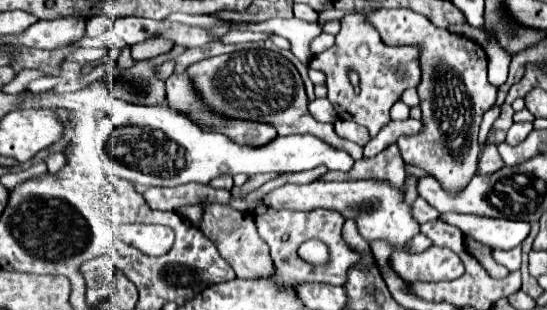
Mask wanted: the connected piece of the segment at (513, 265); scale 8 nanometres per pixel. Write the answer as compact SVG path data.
M520 247L510 249L510 251L498 251L498 249L496 249L496 251L492 251L492 257L494 257L496 263L504 265L504 267L510 269L510 271L520 269Z

